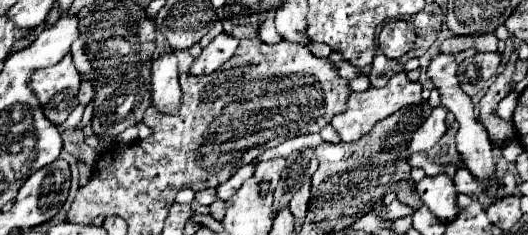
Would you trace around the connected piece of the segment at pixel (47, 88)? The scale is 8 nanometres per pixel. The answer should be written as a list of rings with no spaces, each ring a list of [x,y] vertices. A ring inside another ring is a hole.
[[[70,53],[52,67],[36,69],[30,75],[28,85],[40,101],[46,119],[54,125],[60,125],[78,105],[76,93],[80,87],[80,77]]]

